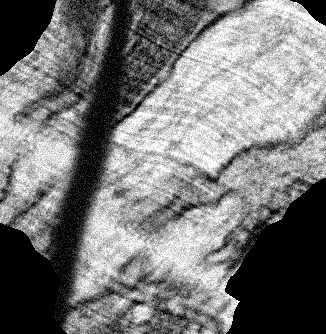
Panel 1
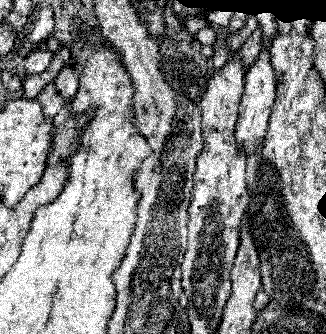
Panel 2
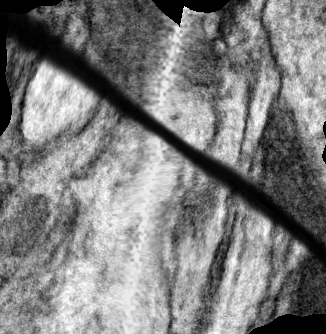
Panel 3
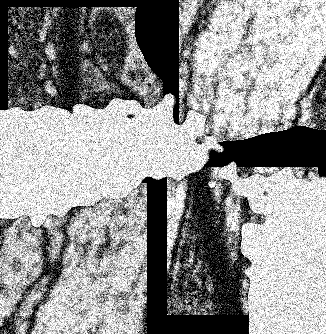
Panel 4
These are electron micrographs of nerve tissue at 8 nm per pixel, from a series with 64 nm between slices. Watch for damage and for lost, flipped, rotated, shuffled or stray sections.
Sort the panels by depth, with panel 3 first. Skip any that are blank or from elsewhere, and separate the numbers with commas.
3, 2, 1, 4

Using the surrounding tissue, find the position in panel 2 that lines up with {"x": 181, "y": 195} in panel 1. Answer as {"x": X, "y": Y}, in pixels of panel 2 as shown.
{"x": 51, "y": 179}

